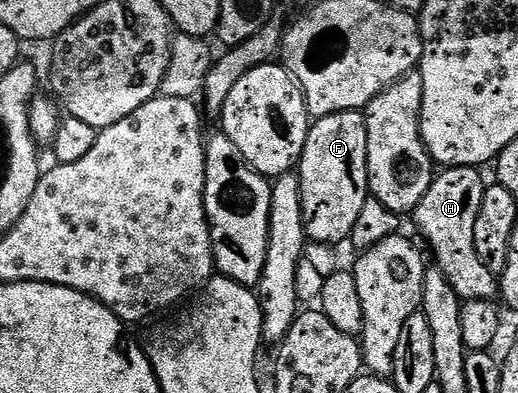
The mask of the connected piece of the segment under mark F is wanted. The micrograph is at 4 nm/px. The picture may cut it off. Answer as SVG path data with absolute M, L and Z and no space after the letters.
M361 111L331 113L316 120L309 128L307 145L299 164L301 197L305 208L305 234L314 243L338 245L352 236L355 221L363 213L363 205L371 198L367 169L367 125Z

